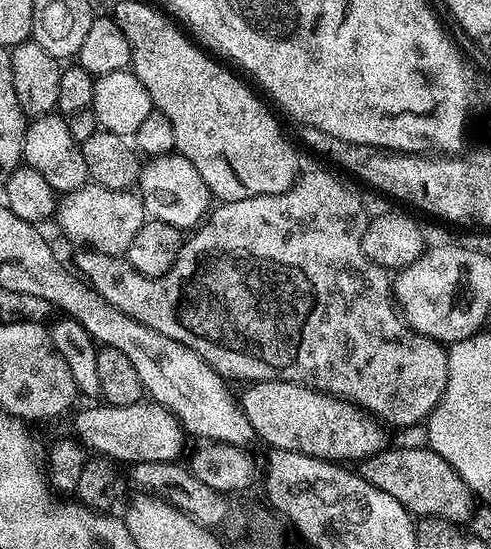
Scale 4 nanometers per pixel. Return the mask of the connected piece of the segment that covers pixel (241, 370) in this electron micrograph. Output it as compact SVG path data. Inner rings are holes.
M311 172L308 176L300 175L296 179L295 187L287 192L229 200L212 207L206 219L184 239L174 266L163 276L142 276L126 258L112 258L104 252L94 250L76 251L79 253L75 256L75 264L80 268L78 271L85 277L86 283L97 294L101 294L101 298L117 306L121 314L189 346L189 350L196 352L218 376L228 381L280 380L304 384L307 388L316 388L319 392L328 392L330 396L341 396L344 400L350 400L359 408L366 409L384 425L411 428L414 424L422 425L437 406L437 402L441 402L449 378L447 348L438 340L419 335L401 318L393 303L393 280L388 269L374 264L363 249L363 235L368 219L368 213L363 213L363 204L357 193L350 192L337 177L330 176L327 172Z

